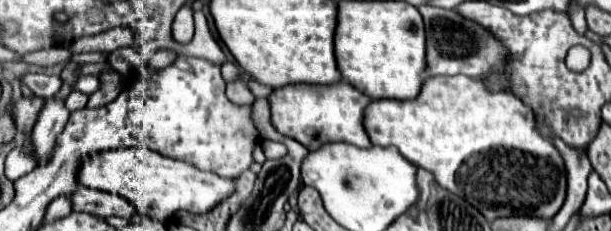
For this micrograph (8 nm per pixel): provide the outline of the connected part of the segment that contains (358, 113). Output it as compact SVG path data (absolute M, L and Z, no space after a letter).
M340 81L332 87L280 87L280 89L274 89L272 99L270 99L272 123L282 135L288 135L288 137L296 139L308 151L316 151L326 143L338 143L338 141L350 143L350 145L356 145L356 147L372 147L370 137L364 131L364 109L370 101L372 99L368 95L364 95L362 91L358 91L356 87L352 87L346 81Z

